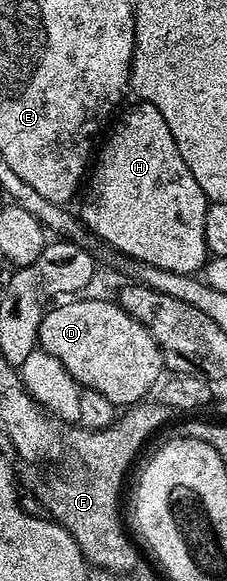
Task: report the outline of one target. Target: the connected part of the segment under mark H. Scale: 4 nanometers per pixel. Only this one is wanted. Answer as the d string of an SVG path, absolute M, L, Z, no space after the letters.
M138 100L136 104L122 115L121 122L114 127L109 146L101 153L97 170L96 165L92 170L93 182L89 185L89 198L79 212L80 220L89 233L102 237L111 248L134 257L134 262L163 271L200 274L210 256L205 224L211 202L203 187L195 183L195 175L191 175L187 163L183 163L183 155L179 155L179 147L175 147L175 135L171 135L171 127L167 127L163 115L159 115L151 103Z

